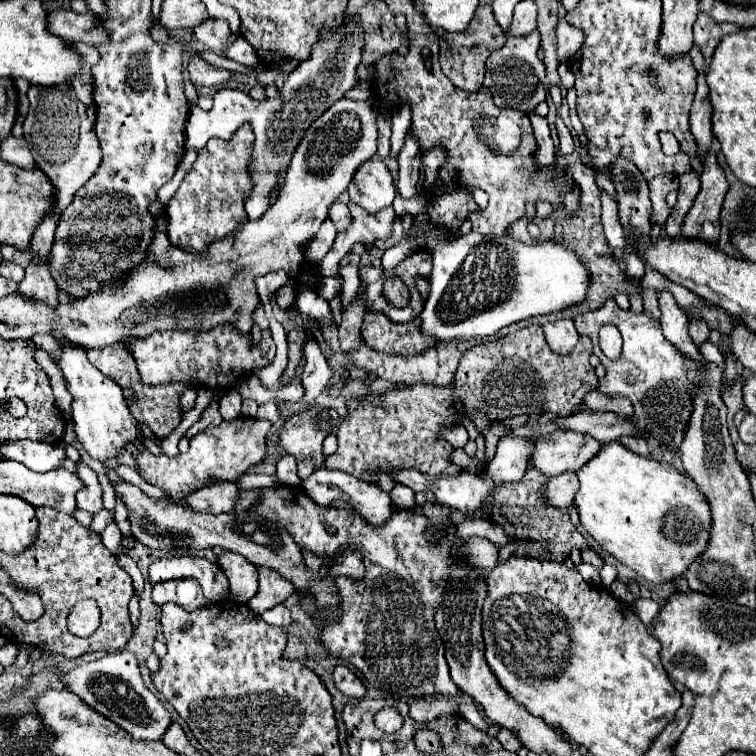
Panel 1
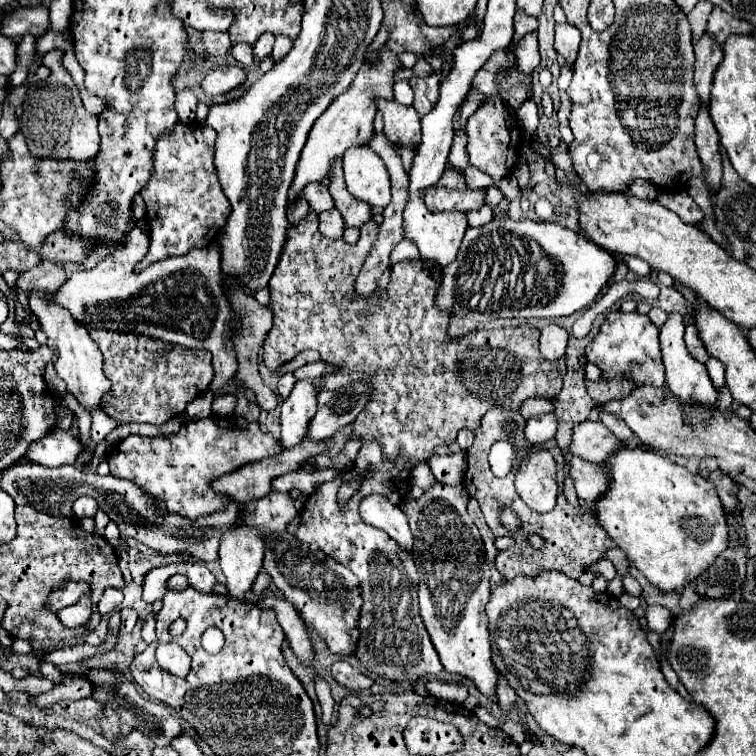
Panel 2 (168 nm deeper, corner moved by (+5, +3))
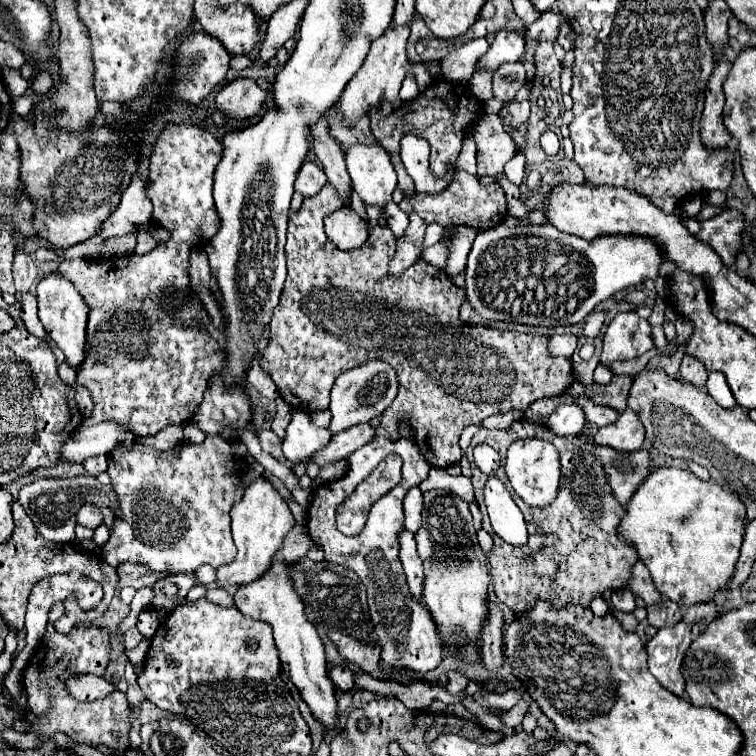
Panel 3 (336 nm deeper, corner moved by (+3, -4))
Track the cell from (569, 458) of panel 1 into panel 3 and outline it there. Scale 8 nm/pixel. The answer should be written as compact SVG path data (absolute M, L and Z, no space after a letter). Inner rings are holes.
M626 408L614 424L596 432L596 446L610 446L618 452L636 452L642 444L644 426L630 408Z

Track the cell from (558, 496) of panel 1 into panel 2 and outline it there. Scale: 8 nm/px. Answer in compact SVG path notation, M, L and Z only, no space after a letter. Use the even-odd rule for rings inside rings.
M576 455L572 459L570 475L574 479L578 499L594 503L608 491L610 475L604 469L604 465L600 465L600 463L590 463L590 461Z

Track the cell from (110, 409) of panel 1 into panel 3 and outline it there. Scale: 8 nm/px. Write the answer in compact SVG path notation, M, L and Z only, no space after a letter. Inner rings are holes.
M52 272L44 276L36 288L38 292L38 318L48 332L48 336L56 342L56 346L64 352L66 364L70 364L74 370L82 366L82 360L86 358L86 316L88 306L84 304L82 296L76 292L74 284L60 276L58 272Z

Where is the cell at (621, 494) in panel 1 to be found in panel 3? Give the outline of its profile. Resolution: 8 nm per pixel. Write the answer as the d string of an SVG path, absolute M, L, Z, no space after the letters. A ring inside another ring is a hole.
M652 468L642 486L626 504L626 516L618 524L618 534L632 544L638 558L646 564L658 592L678 604L692 606L696 602L712 600L714 592L730 582L740 554L746 524L746 508L732 494L716 482L704 482L690 470L680 468Z

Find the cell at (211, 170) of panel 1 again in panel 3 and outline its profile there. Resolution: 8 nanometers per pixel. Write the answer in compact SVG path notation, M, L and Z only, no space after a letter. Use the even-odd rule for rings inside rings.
M168 124L158 142L154 144L154 150L152 150L152 156L150 156L150 166L148 166L148 198L154 206L152 210L152 222L158 222L158 226L166 228L170 232L170 240L164 242L164 244L158 244L156 248L152 248L148 254L144 256L136 256L136 254L130 254L126 256L120 256L120 258L102 258L100 262L86 262L84 258L74 258L74 260L64 260L60 266L58 266L58 272L68 278L76 288L78 292L84 296L86 300L86 306L90 308L90 314L88 314L88 350L86 350L86 360L82 364L82 368L78 370L78 382L82 386L86 386L92 394L92 400L94 400L94 412L92 416L88 418L88 426L94 426L94 424L100 424L100 422L116 422L118 426L124 426L124 428L132 428L132 432L140 434L140 436L152 436L156 432L160 432L164 426L168 424L184 424L186 420L190 420L190 416L196 412L196 408L200 406L202 398L204 398L204 392L208 388L208 380L214 372L222 372L224 368L224 362L226 362L226 352L220 350L218 342L214 342L214 338L210 334L202 334L198 332L196 328L186 328L182 324L178 324L172 316L166 316L164 312L160 312L154 302L158 302L158 296L162 296L166 292L168 286L178 286L180 290L186 290L188 288L188 266L190 266L190 252L192 248L204 247L214 236L214 232L218 232L218 212L214 208L214 198L212 198L212 174L214 174L214 168L216 164L220 162L220 156L222 156L222 146L220 142L210 134L206 132L206 128L200 128L198 124Z

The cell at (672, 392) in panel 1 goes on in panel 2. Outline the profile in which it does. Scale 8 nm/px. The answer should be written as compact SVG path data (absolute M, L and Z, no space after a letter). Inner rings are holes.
M610 311L600 327L600 333L586 349L586 357L590 363L596 363L606 373L606 379L630 377L636 387L638 385L660 387L664 385L664 365L660 357L658 333L660 333L658 327L648 319L648 315L640 315L636 311L632 313Z

